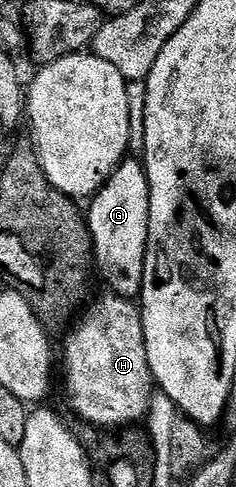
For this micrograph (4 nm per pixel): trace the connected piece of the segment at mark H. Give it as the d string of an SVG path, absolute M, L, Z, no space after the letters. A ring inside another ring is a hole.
M105 294L102 300L97 300L89 309L84 309L85 317L78 322L73 328L73 333L65 340L65 396L69 399L69 408L78 416L79 419L85 420L86 425L92 426L98 430L121 430L126 426L133 426L136 420L141 420L149 412L149 391L154 391L155 381L153 373L149 370L147 362L147 350L145 349L145 335L141 325L140 307L132 299L116 294Z

